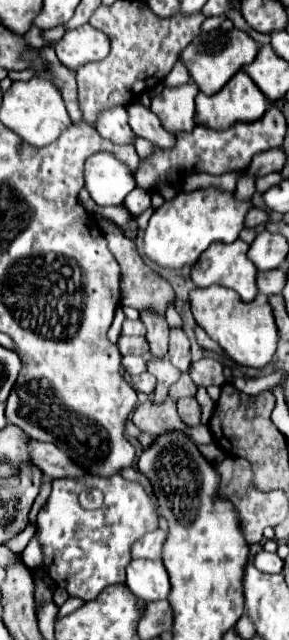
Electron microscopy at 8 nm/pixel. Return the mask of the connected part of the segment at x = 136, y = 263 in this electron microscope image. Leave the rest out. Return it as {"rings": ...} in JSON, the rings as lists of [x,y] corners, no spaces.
{"rings":[[[101,221],[101,229],[105,231],[109,249],[111,249],[111,253],[115,255],[115,259],[117,259],[117,263],[119,263],[119,267],[121,267],[121,305],[135,307],[137,311],[153,309],[153,311],[165,313],[167,303],[175,299],[175,293],[173,293],[171,285],[167,283],[167,279],[159,277],[149,265],[143,263],[141,255],[137,253],[135,243],[129,241],[129,239],[125,239],[125,237],[121,235],[121,229],[119,229],[119,227],[109,227],[107,221]]]}

